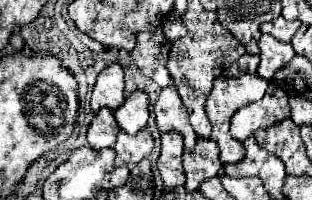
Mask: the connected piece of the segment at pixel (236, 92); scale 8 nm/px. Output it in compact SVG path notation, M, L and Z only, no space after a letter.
M245 53L243 57L239 57L233 65L229 65L213 83L213 89L209 93L209 99L207 99L207 115L211 119L211 125L213 125L213 131L211 131L211 139L219 145L219 159L221 163L237 163L239 159L243 159L245 151L243 151L243 143L235 141L229 133L229 119L233 117L233 113L241 107L241 105L247 105L247 101L257 101L259 99L259 87L257 85L263 85L263 95L267 91L267 85L269 81L267 79L261 79L257 75L257 65L259 65L259 55L249 55Z

